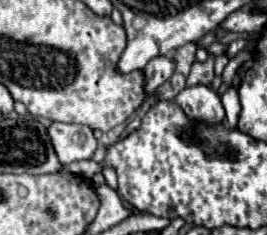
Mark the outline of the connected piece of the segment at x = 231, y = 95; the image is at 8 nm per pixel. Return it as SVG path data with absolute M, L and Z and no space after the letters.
M230 86L230 88L222 94L222 104L224 104L224 110L226 110L226 120L228 120L228 126L230 126L230 128L236 128L236 126L238 126L238 116L240 116L238 90Z

